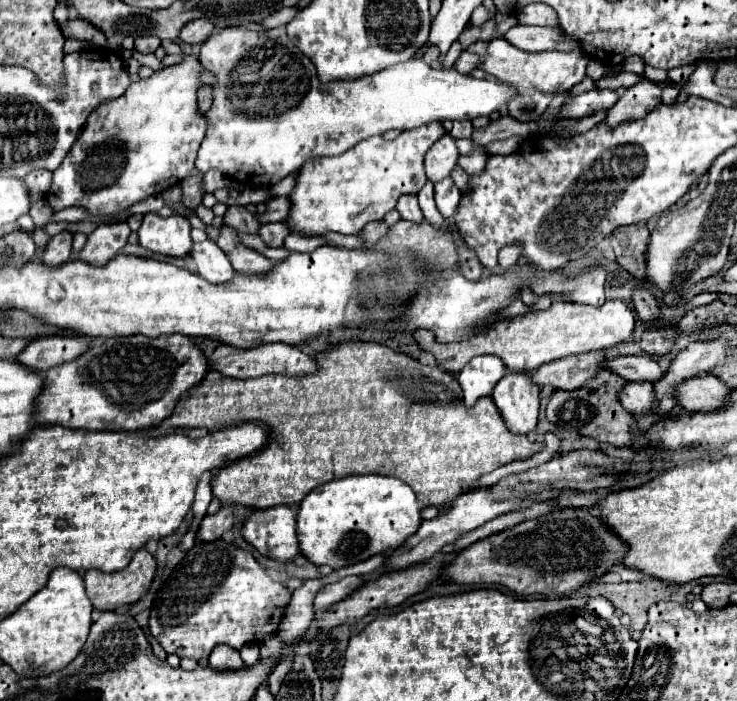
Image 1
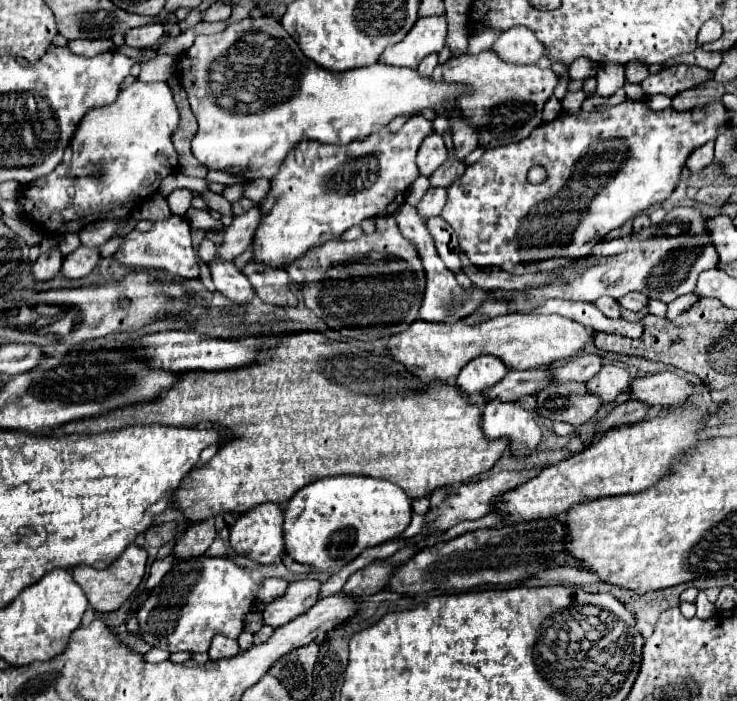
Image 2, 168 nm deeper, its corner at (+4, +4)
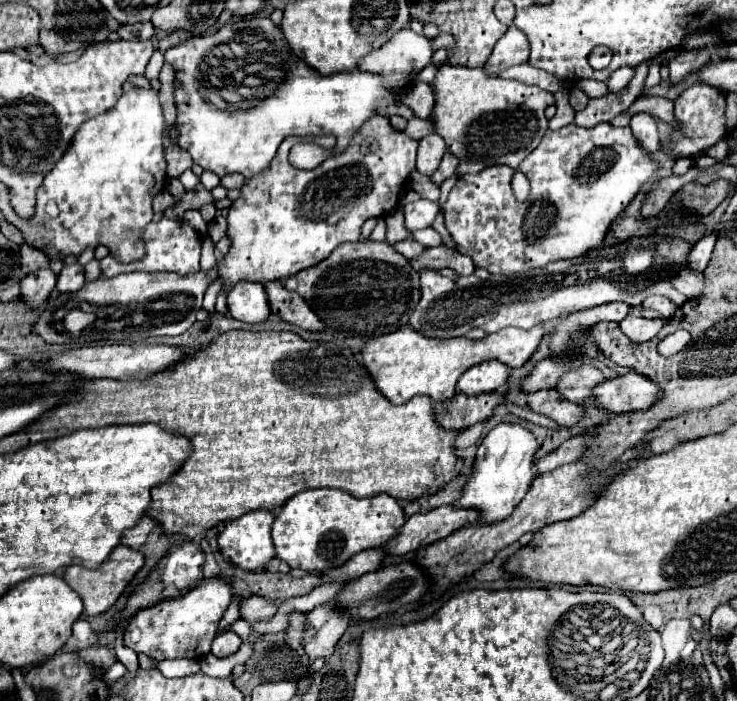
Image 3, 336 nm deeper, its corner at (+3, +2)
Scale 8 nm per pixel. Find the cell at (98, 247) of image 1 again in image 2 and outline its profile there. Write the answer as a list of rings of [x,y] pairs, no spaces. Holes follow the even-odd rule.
[[[81,245],[77,251],[73,251],[71,255],[67,255],[63,259],[63,269],[61,271],[69,279],[79,279],[79,277],[89,275],[95,269],[95,265],[99,263],[99,259],[101,259],[99,247]]]

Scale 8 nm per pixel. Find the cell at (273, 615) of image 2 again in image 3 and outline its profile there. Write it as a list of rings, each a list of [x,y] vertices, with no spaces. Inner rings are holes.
[[[250,595],[250,597],[242,597],[240,603],[240,619],[254,623],[254,621],[270,621],[276,613],[276,605],[270,599],[258,597],[258,595]]]

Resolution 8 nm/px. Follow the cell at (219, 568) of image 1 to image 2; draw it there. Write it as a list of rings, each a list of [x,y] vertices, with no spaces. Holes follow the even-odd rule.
[[[199,555],[179,559],[137,611],[139,633],[151,647],[171,653],[207,651],[213,635],[227,635],[229,639],[241,635],[259,587],[261,585],[249,577],[249,571],[229,557]]]

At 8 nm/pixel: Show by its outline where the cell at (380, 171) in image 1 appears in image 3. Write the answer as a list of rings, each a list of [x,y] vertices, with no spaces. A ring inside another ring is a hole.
[[[372,115],[370,119],[366,119],[362,129],[358,129],[358,133],[352,137],[352,145],[348,145],[344,153],[326,159],[320,167],[312,171],[300,171],[292,167],[288,161],[288,151],[292,143],[300,141],[318,143],[326,149],[332,149],[334,145],[334,137],[310,137],[310,139],[290,137],[280,145],[270,165],[262,173],[254,175],[244,183],[240,197],[232,203],[232,213],[228,213],[230,251],[218,263],[218,279],[222,281],[224,291],[228,291],[240,281],[266,283],[290,277],[302,269],[308,269],[324,261],[340,243],[358,241],[360,229],[366,219],[382,217],[398,207],[400,189],[408,181],[410,171],[414,171],[418,147],[418,141],[410,139],[402,131],[396,131],[390,125],[390,121],[382,115]]]

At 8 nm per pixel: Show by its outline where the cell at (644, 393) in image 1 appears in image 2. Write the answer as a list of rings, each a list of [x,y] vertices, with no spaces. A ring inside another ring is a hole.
[[[611,363],[601,367],[601,371],[587,383],[589,391],[601,395],[605,403],[615,401],[615,397],[625,393],[629,385],[631,385],[631,375],[623,367],[617,367]]]

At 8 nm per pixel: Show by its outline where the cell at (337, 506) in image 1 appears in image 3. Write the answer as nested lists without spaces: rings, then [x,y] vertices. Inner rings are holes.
[[[308,489],[290,497],[272,525],[276,557],[292,569],[322,573],[324,569],[344,565],[352,555],[364,549],[376,549],[390,541],[406,521],[402,507],[390,495],[356,499],[340,489]]]

